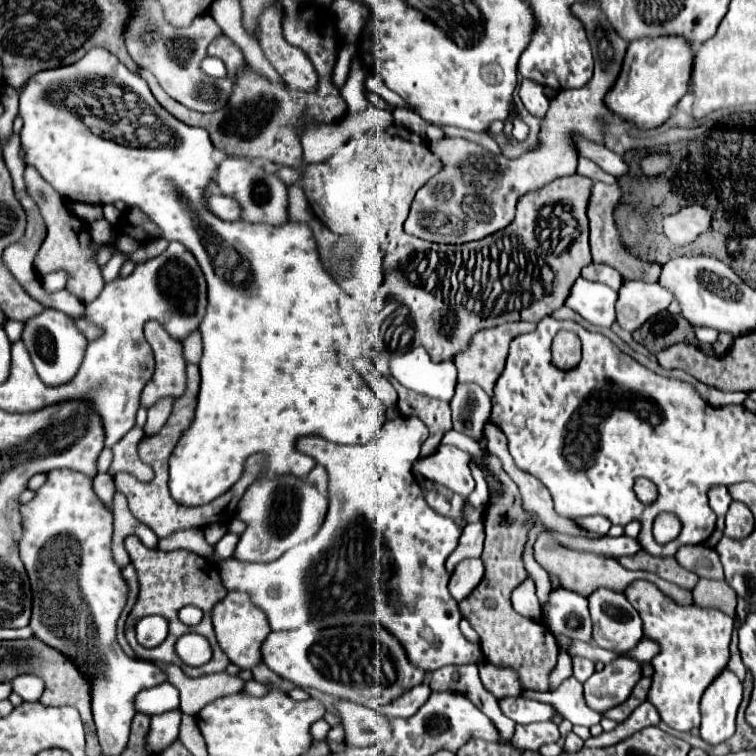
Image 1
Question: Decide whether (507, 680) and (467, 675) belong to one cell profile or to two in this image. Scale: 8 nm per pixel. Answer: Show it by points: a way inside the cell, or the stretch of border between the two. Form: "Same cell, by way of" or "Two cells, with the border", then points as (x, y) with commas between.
Two cells, with the border (478, 664), (478, 672), (481, 681), (483, 682), (483, 685), (491, 693), (493, 693), (493, 695), (499, 700)

